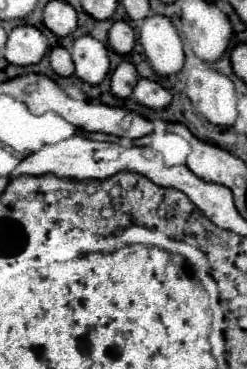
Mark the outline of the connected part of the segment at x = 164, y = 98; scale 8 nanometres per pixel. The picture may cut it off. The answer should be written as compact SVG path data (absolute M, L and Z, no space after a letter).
M138 80L138 84L134 86L134 100L146 108L154 108L154 110L160 110L160 108L166 108L170 102L172 102L172 94L160 86L158 82L152 82L152 80Z

